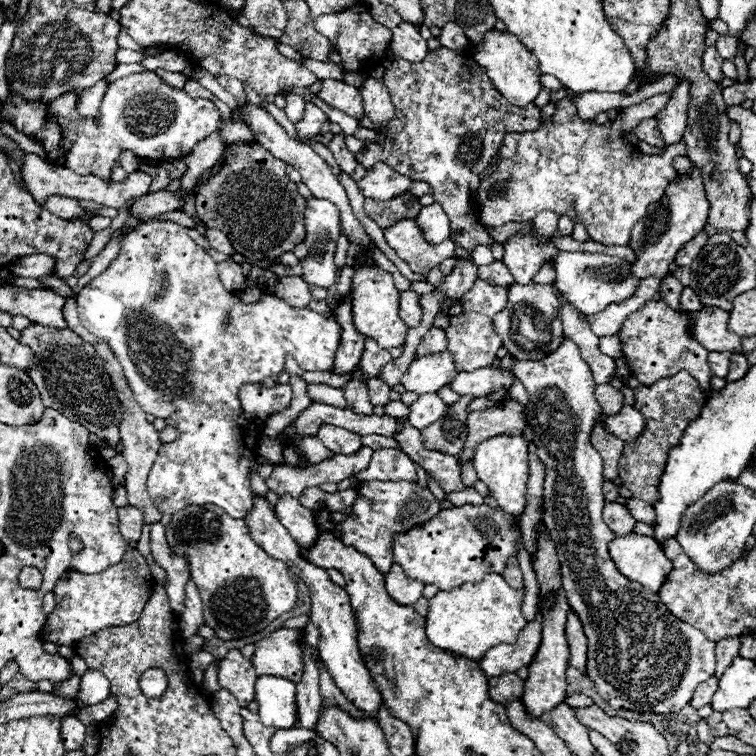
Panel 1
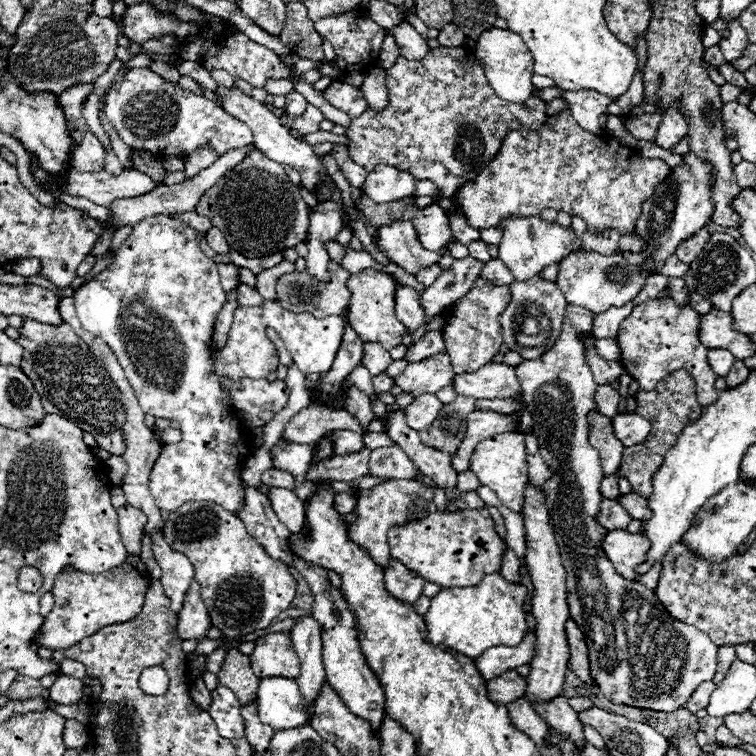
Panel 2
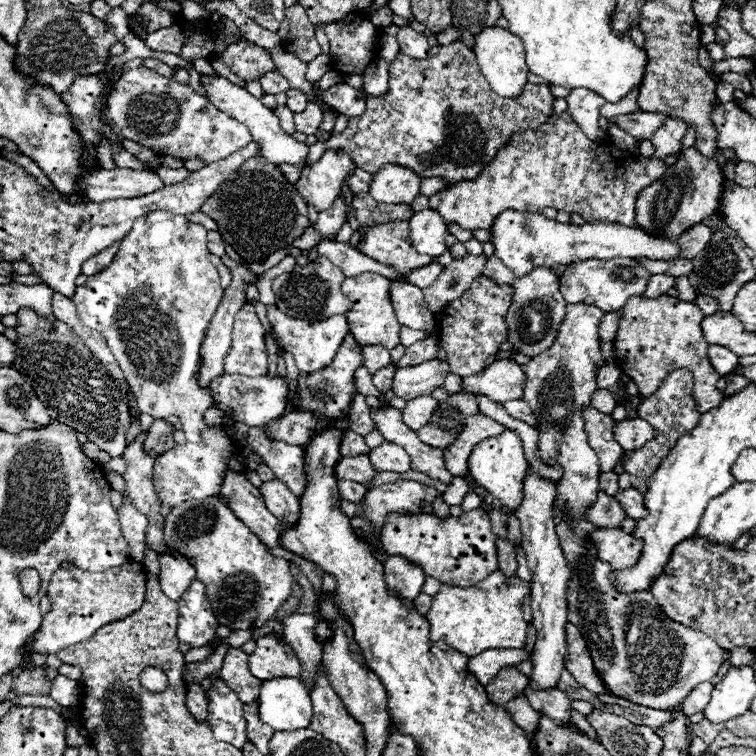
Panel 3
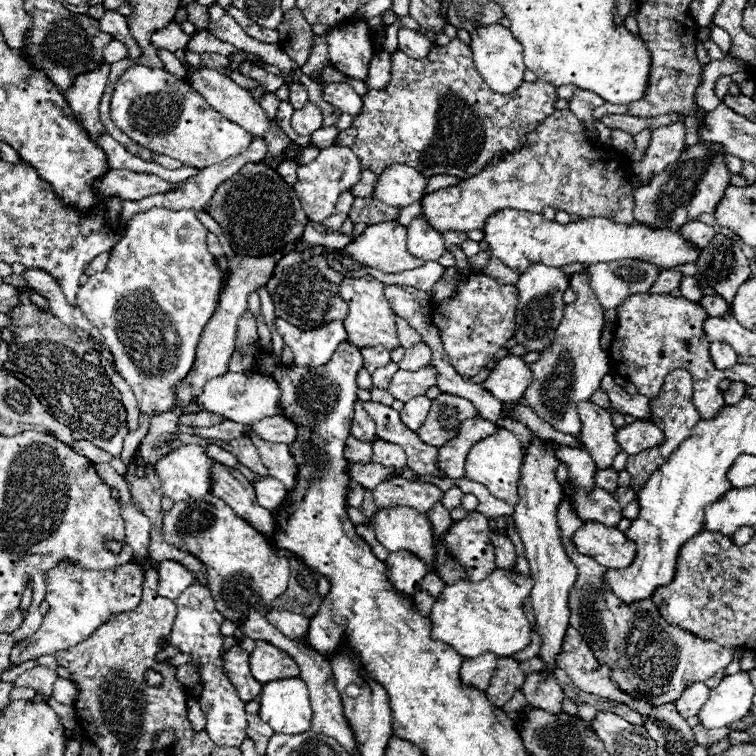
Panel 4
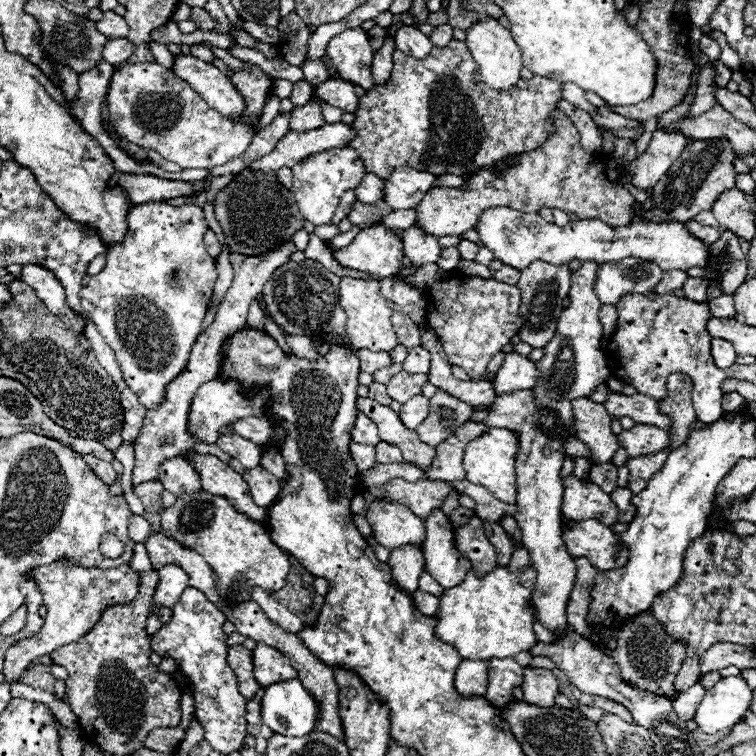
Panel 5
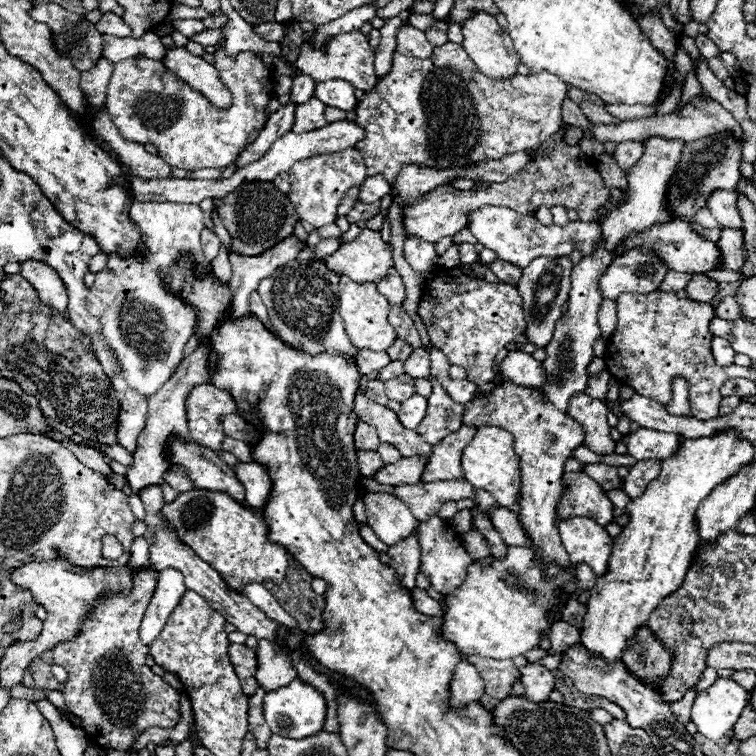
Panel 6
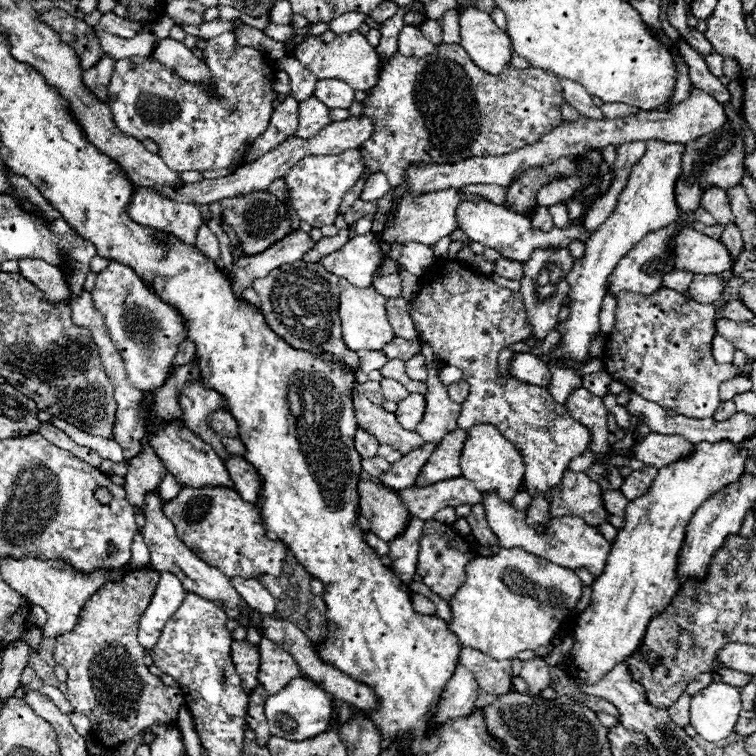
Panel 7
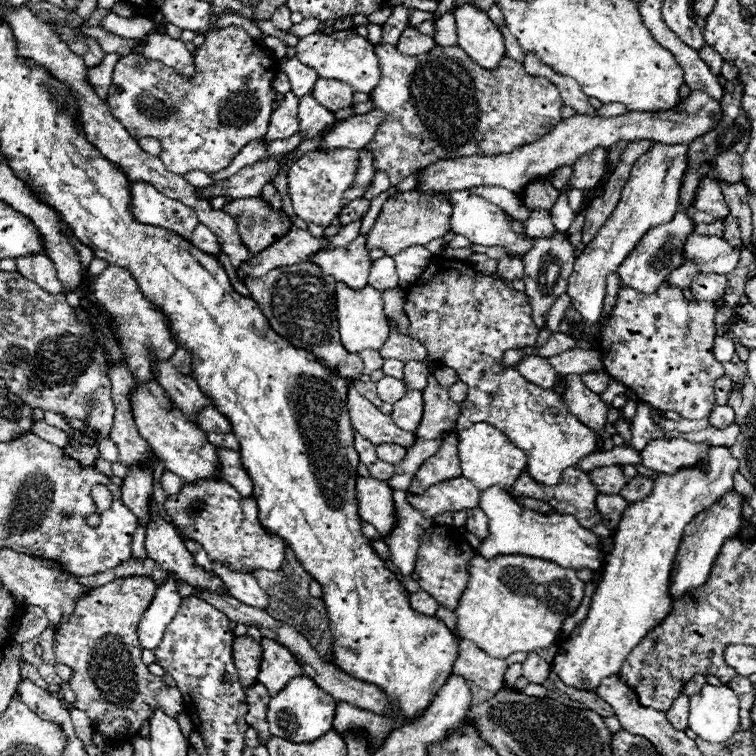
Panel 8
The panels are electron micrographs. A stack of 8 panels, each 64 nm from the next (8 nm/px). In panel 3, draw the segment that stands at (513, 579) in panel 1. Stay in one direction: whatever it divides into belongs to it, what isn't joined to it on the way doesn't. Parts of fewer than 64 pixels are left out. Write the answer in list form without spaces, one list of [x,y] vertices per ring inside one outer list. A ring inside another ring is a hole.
[[[498,540],[498,568],[506,574],[506,576],[514,576],[518,562],[516,562],[516,552],[514,546],[508,540]]]

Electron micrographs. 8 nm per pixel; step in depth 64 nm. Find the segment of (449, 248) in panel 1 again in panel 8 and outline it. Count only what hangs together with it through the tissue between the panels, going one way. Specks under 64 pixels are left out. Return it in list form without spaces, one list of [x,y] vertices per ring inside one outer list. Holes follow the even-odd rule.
[[[358,236],[348,246],[336,250],[320,250],[308,260],[318,264],[326,276],[332,276],[336,282],[342,280],[354,290],[360,290],[368,284],[372,260],[366,248],[366,236]]]

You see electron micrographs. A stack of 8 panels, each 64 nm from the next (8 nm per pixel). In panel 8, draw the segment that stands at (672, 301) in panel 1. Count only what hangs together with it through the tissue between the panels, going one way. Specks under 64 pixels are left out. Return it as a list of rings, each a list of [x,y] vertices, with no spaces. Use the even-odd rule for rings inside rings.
[[[698,274],[692,280],[690,292],[698,302],[716,302],[724,296],[726,284],[728,280],[724,274]]]

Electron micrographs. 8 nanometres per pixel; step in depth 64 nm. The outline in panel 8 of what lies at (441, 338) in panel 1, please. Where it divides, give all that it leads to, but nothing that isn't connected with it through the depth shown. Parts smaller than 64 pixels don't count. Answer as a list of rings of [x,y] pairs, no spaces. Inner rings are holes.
[[[410,360],[404,366],[404,376],[406,376],[406,382],[408,382],[408,390],[424,390],[426,388],[428,370],[426,370],[424,362]]]

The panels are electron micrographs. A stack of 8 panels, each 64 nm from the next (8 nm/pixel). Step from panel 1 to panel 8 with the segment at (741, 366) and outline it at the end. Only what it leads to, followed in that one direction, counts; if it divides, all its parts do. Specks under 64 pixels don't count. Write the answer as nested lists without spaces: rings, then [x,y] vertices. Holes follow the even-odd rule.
[[[726,404],[726,406],[716,406],[710,414],[710,424],[714,424],[716,428],[724,428],[730,424],[730,420],[734,420],[734,410]]]

